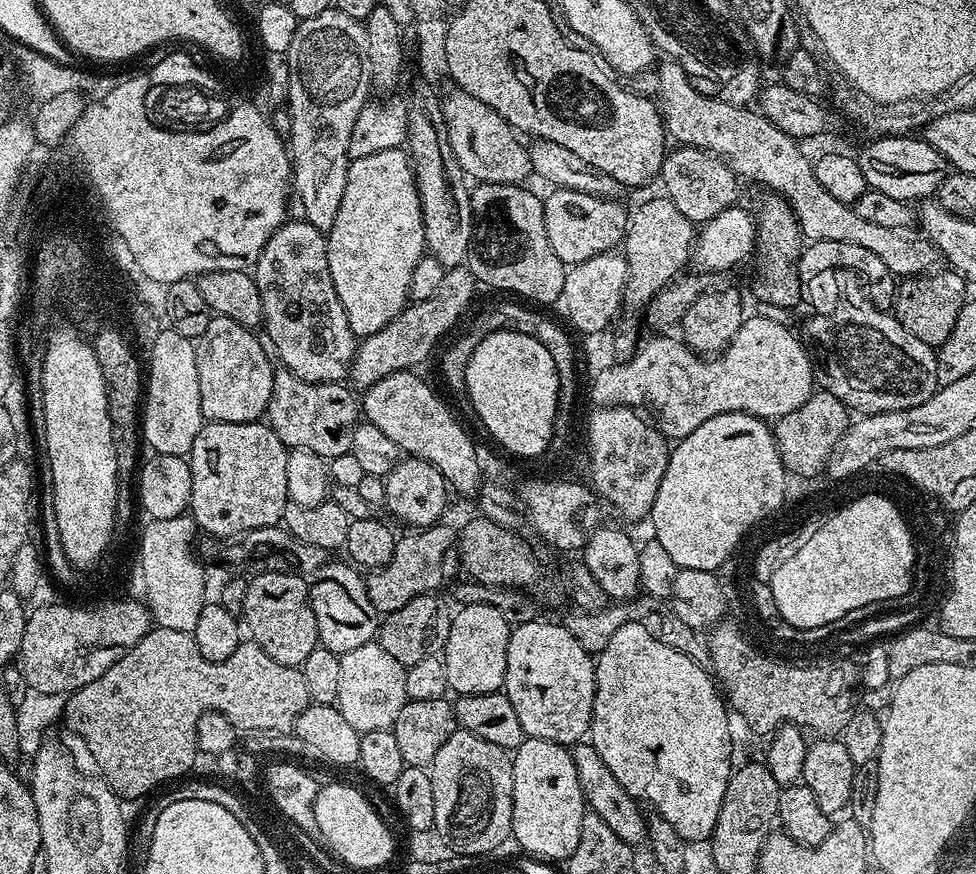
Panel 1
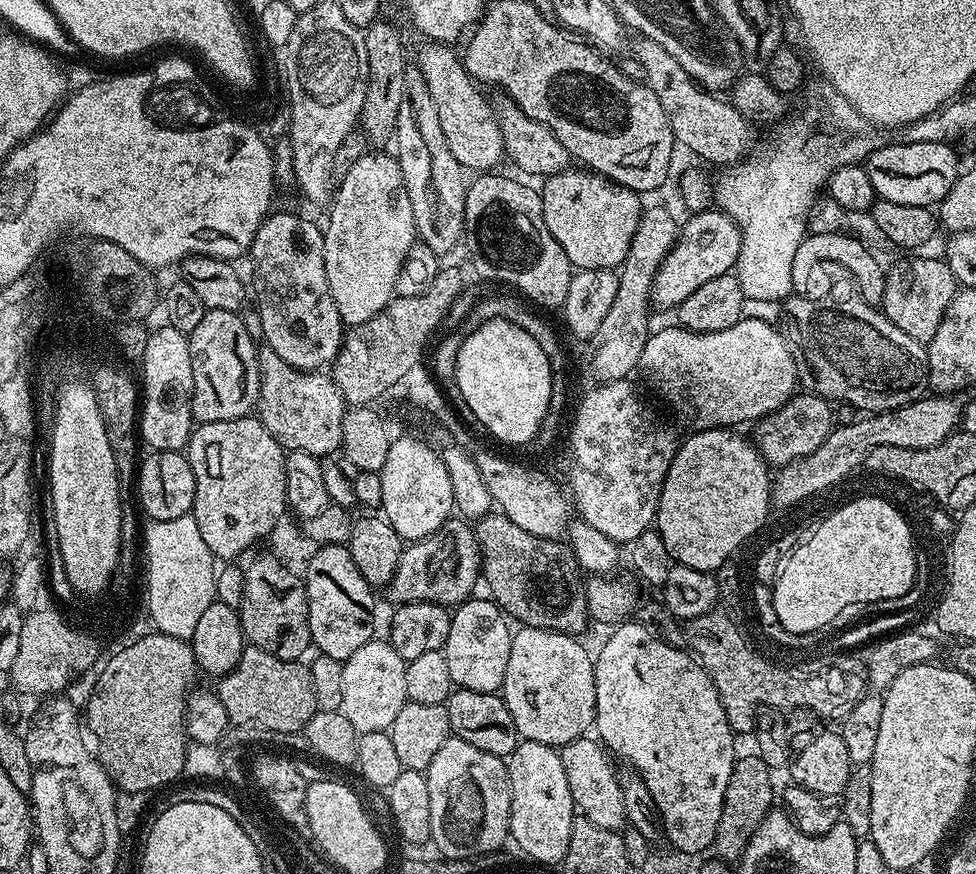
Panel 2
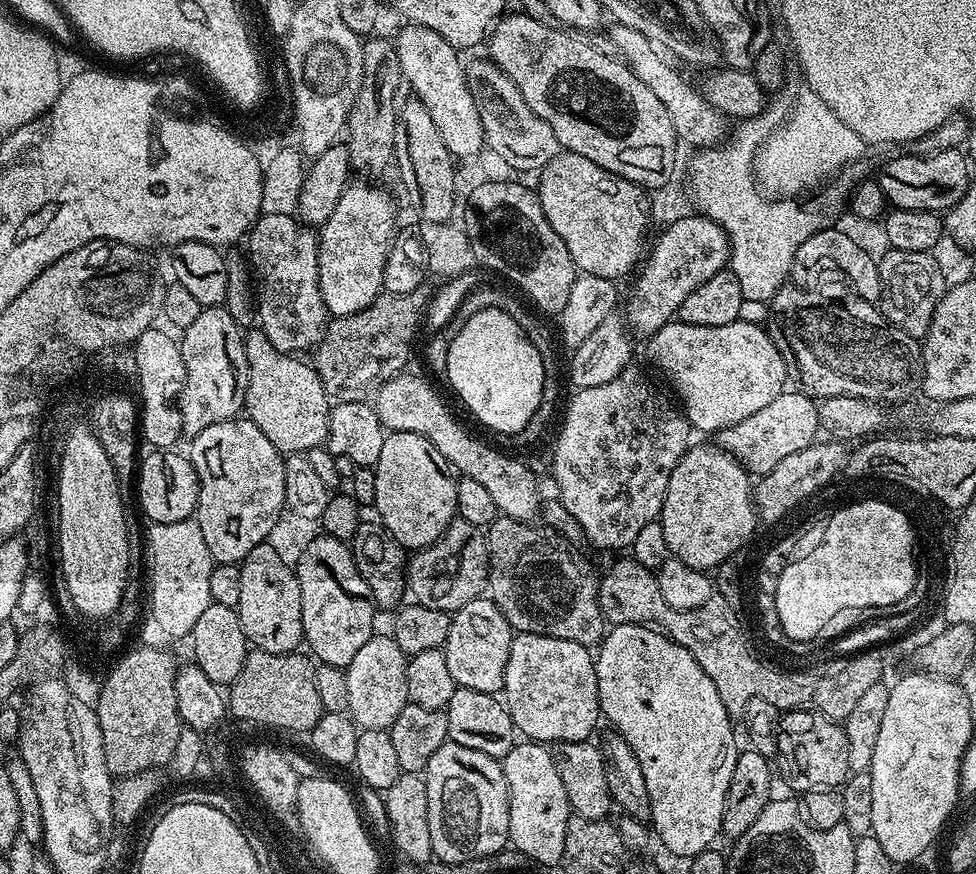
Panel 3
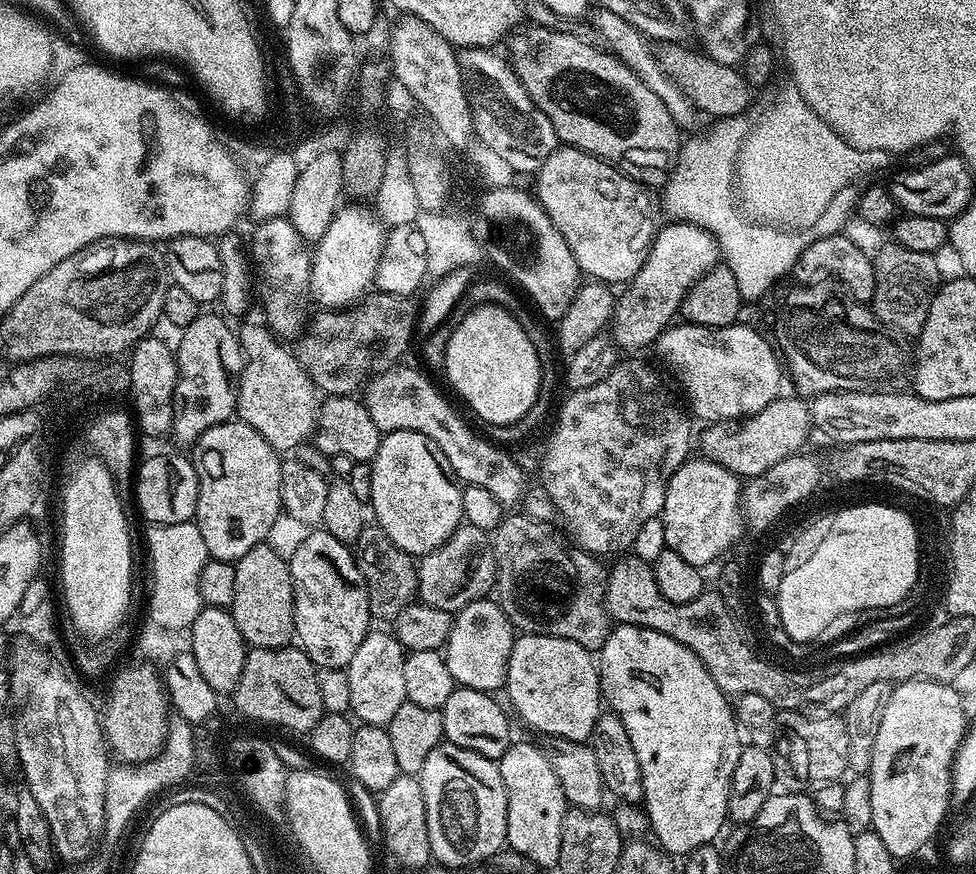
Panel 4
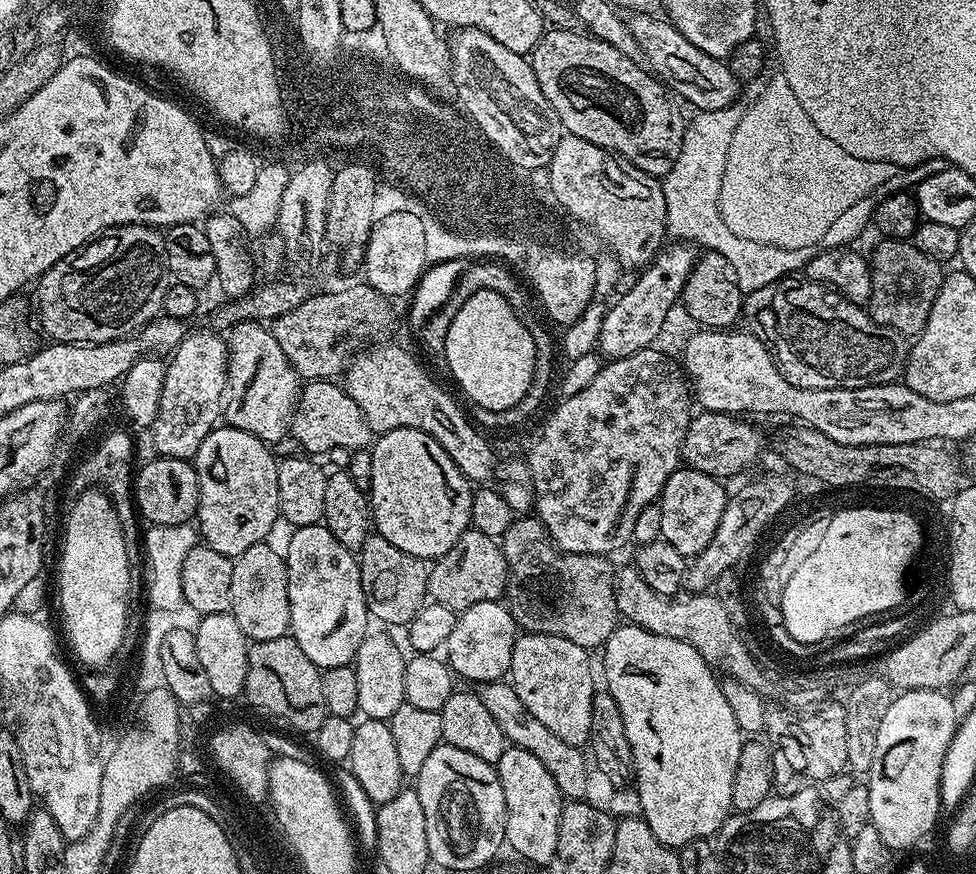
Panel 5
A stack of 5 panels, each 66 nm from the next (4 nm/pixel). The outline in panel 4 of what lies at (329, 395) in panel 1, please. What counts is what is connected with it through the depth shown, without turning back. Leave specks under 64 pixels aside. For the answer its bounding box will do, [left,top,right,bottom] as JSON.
[235,323,322,454]

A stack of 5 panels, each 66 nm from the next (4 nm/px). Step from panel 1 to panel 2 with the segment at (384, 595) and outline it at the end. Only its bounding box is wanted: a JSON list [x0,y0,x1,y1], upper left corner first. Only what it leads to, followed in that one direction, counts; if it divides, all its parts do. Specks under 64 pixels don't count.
[386,518,481,606]

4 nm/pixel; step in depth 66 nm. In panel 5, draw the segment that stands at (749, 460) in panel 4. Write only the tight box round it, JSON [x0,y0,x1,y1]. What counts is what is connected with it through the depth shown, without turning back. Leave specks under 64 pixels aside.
[682,411,762,480]

